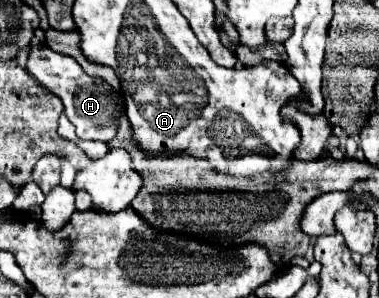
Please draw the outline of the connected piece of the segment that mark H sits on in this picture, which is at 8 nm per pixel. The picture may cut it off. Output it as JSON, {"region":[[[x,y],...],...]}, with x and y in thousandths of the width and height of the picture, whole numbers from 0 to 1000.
{"region":[[[90,154],[74,188],[69,235],[132,309],[153,315],[169,349],[169,383],[185,396],[185,409],[201,423],[201,456],[216,470],[274,470],[290,477],[306,456],[306,423],[332,369],[332,336],[322,309],[296,309],[290,289],[269,262],[232,255],[216,221],[174,181],[142,174],[127,154]]]}

